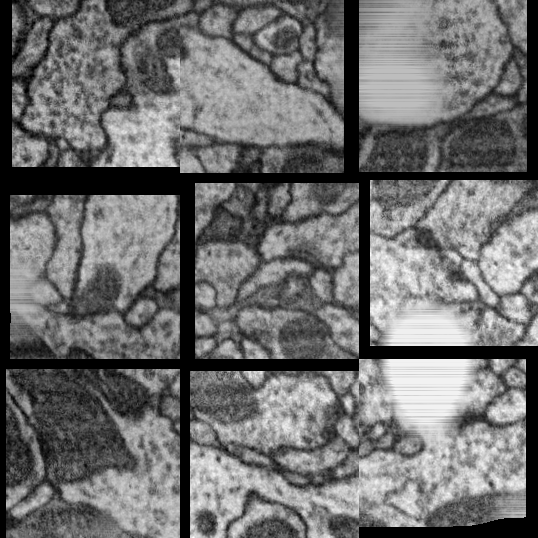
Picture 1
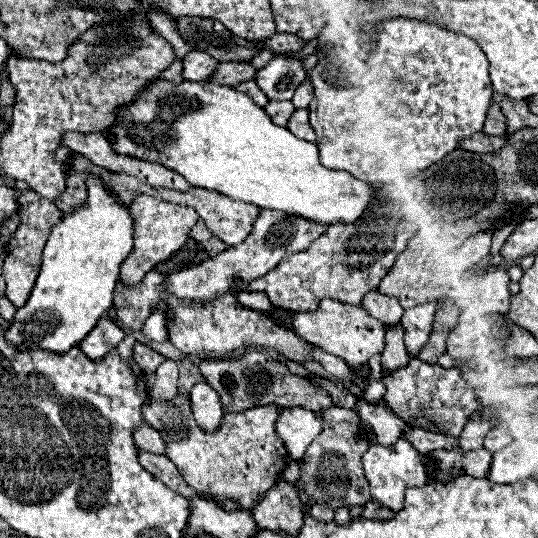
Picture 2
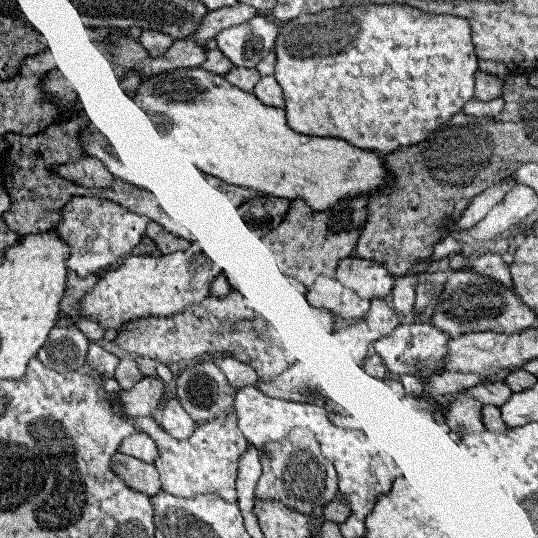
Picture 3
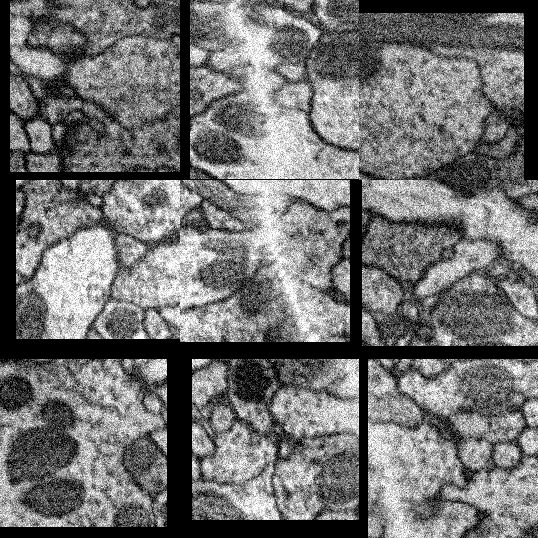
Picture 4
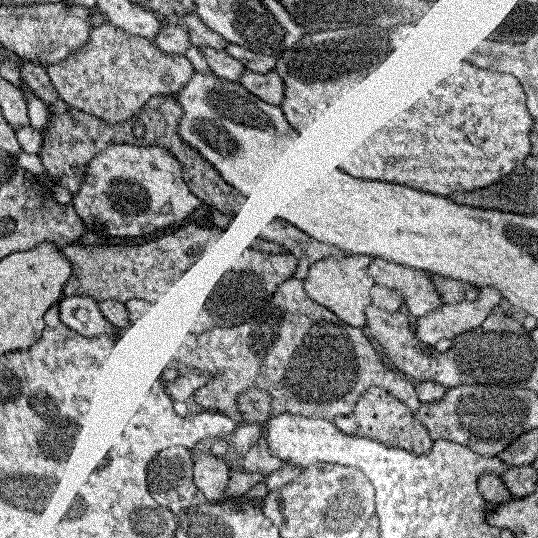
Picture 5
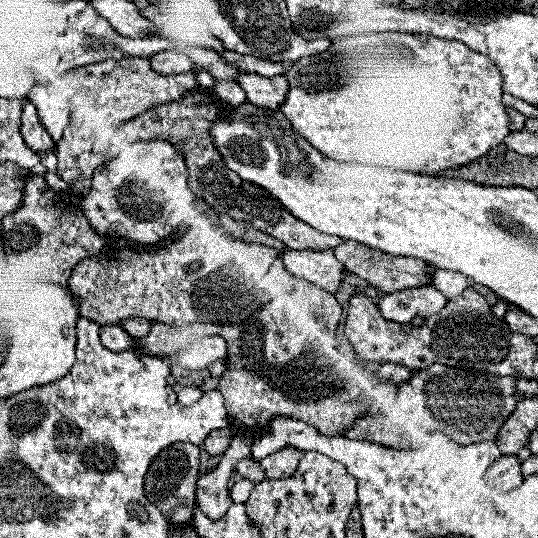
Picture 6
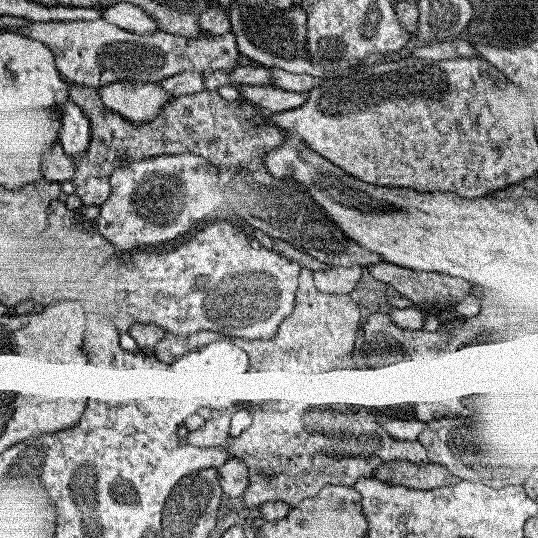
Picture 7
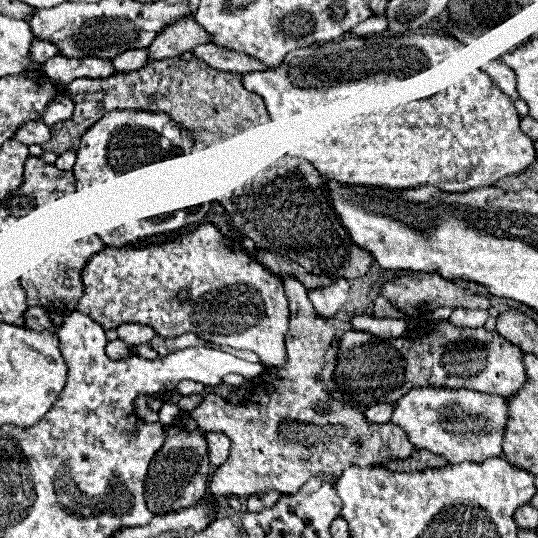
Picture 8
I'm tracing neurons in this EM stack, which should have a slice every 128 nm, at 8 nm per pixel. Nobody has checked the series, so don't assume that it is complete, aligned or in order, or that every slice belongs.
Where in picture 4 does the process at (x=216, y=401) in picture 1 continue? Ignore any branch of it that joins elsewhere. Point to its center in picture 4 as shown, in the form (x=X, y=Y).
(x=240, y=454)

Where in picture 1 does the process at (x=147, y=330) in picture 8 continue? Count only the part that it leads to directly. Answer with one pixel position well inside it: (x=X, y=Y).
(x=202, y=324)

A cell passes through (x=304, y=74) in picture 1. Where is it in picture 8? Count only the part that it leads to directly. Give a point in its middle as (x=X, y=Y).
(x=225, y=59)

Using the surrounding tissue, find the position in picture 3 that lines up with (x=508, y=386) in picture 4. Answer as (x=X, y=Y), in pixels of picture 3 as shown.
(x=498, y=359)

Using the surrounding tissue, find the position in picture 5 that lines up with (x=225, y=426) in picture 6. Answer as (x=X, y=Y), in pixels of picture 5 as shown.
(x=232, y=432)

